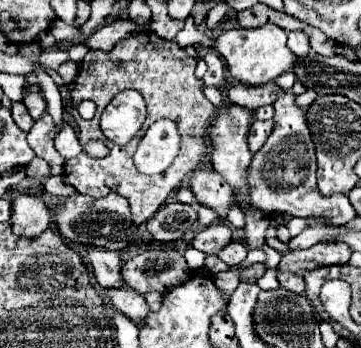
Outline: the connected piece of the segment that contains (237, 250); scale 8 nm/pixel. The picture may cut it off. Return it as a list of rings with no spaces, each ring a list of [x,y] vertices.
[[[231,241],[225,249],[219,251],[219,259],[225,261],[229,267],[235,267],[235,265],[241,265],[247,257],[247,247],[243,243],[237,243],[237,241]]]

